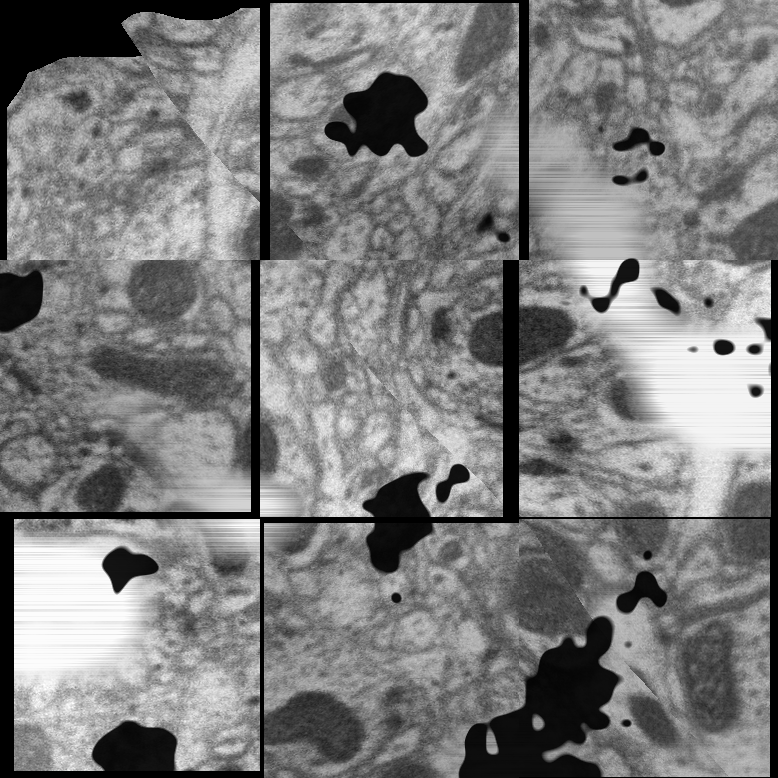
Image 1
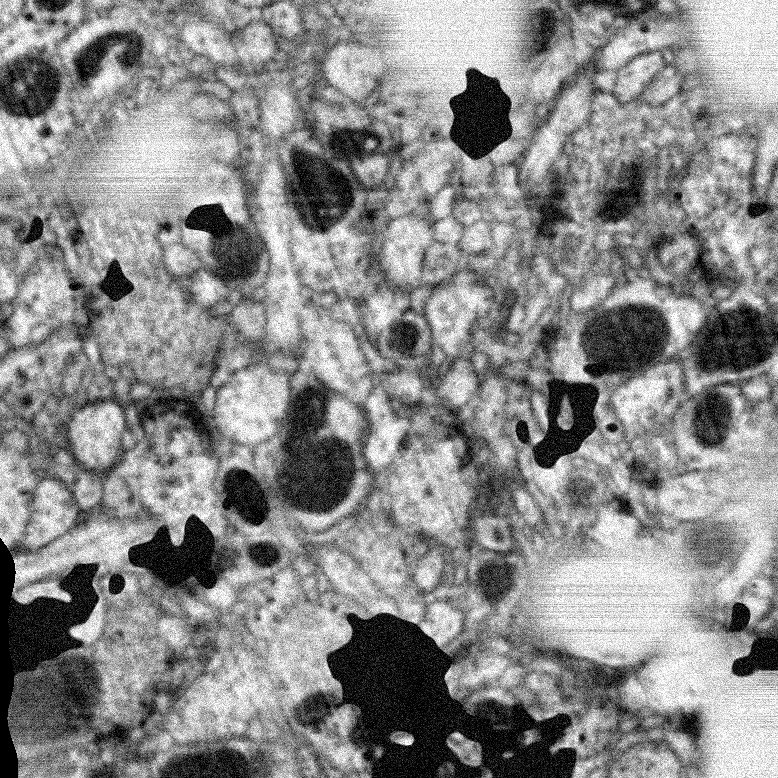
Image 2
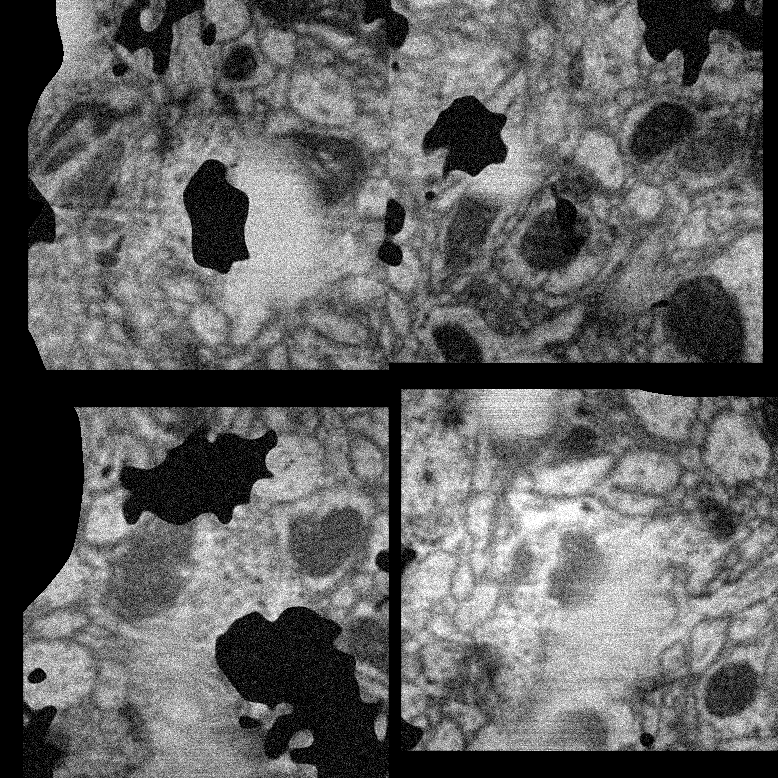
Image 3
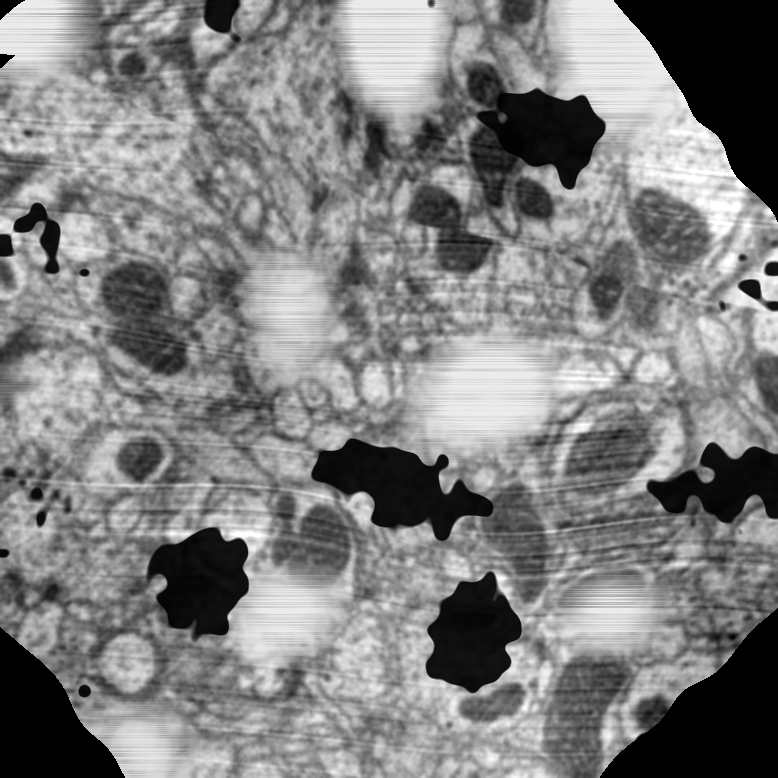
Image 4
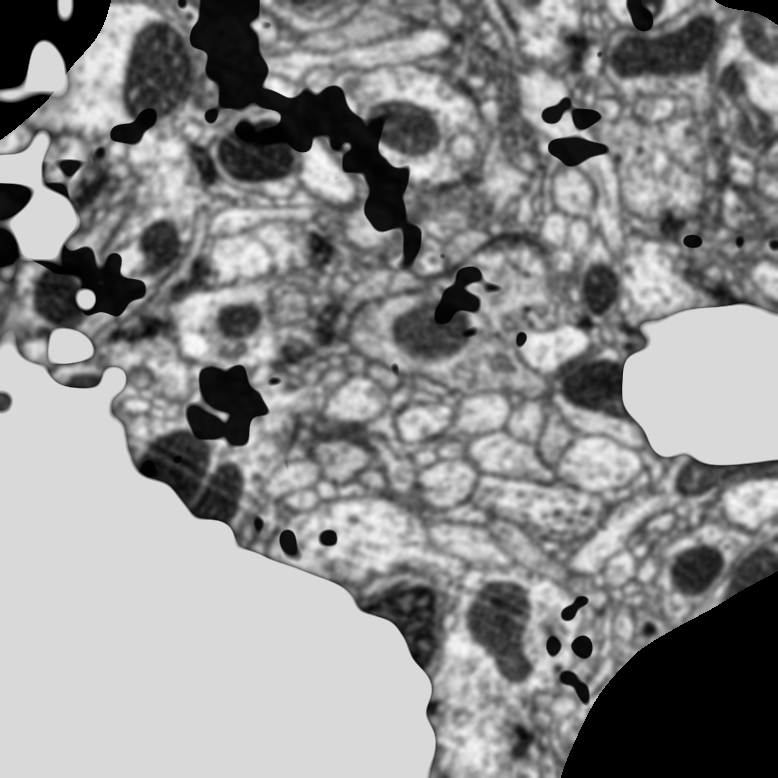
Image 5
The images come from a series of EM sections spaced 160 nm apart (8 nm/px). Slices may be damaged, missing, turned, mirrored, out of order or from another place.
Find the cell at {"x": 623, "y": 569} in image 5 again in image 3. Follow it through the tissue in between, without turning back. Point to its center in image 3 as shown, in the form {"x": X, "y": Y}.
{"x": 210, "y": 324}

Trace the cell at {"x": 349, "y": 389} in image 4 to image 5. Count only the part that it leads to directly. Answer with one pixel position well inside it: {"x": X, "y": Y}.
{"x": 418, "y": 421}

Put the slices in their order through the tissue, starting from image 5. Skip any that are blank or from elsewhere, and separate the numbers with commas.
5, 3, 4, 2, 1

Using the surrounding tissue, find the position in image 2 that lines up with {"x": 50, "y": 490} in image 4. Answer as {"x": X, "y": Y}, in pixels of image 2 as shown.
{"x": 151, "y": 217}

